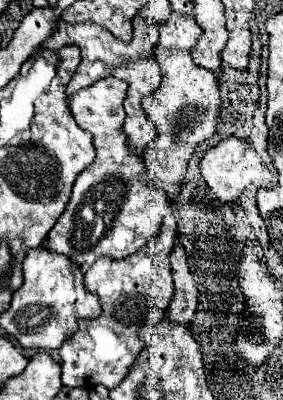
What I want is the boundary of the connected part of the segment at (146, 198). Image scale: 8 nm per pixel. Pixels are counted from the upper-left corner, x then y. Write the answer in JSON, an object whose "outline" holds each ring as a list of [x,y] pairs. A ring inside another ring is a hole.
{"outline":[[[108,76],[76,92],[70,102],[76,124],[94,136],[96,160],[76,178],[70,202],[56,226],[50,230],[46,248],[68,256],[84,270],[100,256],[118,260],[134,254],[160,230],[162,218],[170,214],[166,194],[154,188],[152,174],[148,172],[144,158],[134,156],[126,148],[126,134],[122,130],[126,118],[122,100],[126,90],[126,82]],[[116,154],[124,154],[124,162],[118,162]]]}

